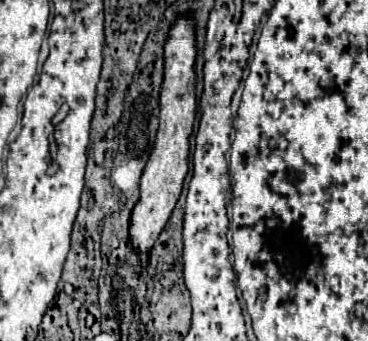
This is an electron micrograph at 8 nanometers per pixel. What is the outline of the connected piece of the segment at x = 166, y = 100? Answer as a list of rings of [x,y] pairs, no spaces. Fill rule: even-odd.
[[[179,16],[175,26],[169,32],[169,40],[165,44],[165,80],[161,90],[161,116],[159,116],[159,132],[149,156],[149,162],[143,170],[139,182],[139,202],[131,212],[129,226],[129,242],[135,254],[139,254],[141,268],[149,266],[149,254],[153,250],[155,238],[165,228],[183,188],[183,180],[187,176],[187,156],[189,156],[189,136],[195,120],[195,30],[193,20],[189,16]]]

